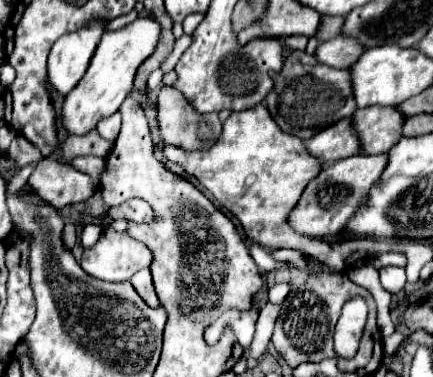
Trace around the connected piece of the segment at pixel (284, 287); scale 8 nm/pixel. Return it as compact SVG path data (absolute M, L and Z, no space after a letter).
M280 282L268 290L268 298L270 302L282 302L288 296L288 292L290 292L290 282Z

